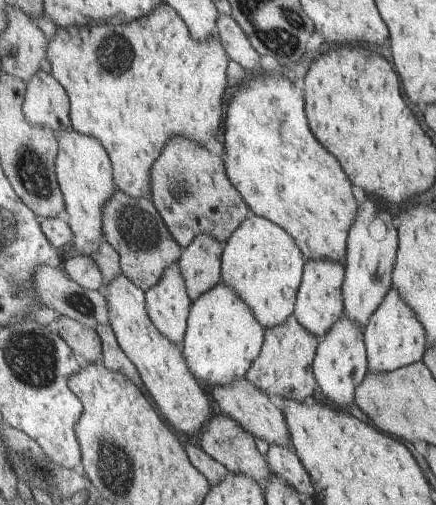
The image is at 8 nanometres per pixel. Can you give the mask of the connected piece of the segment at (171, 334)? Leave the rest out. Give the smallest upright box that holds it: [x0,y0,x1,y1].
[147,263,193,344]

